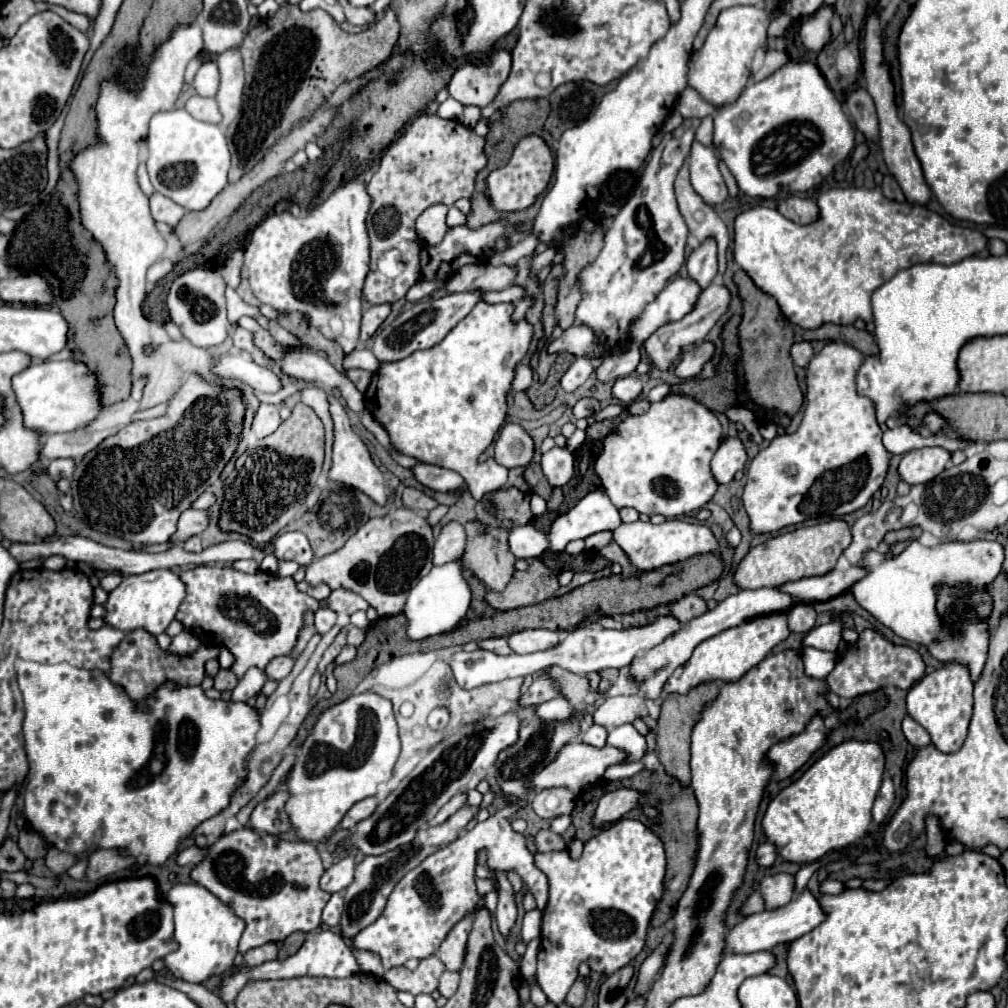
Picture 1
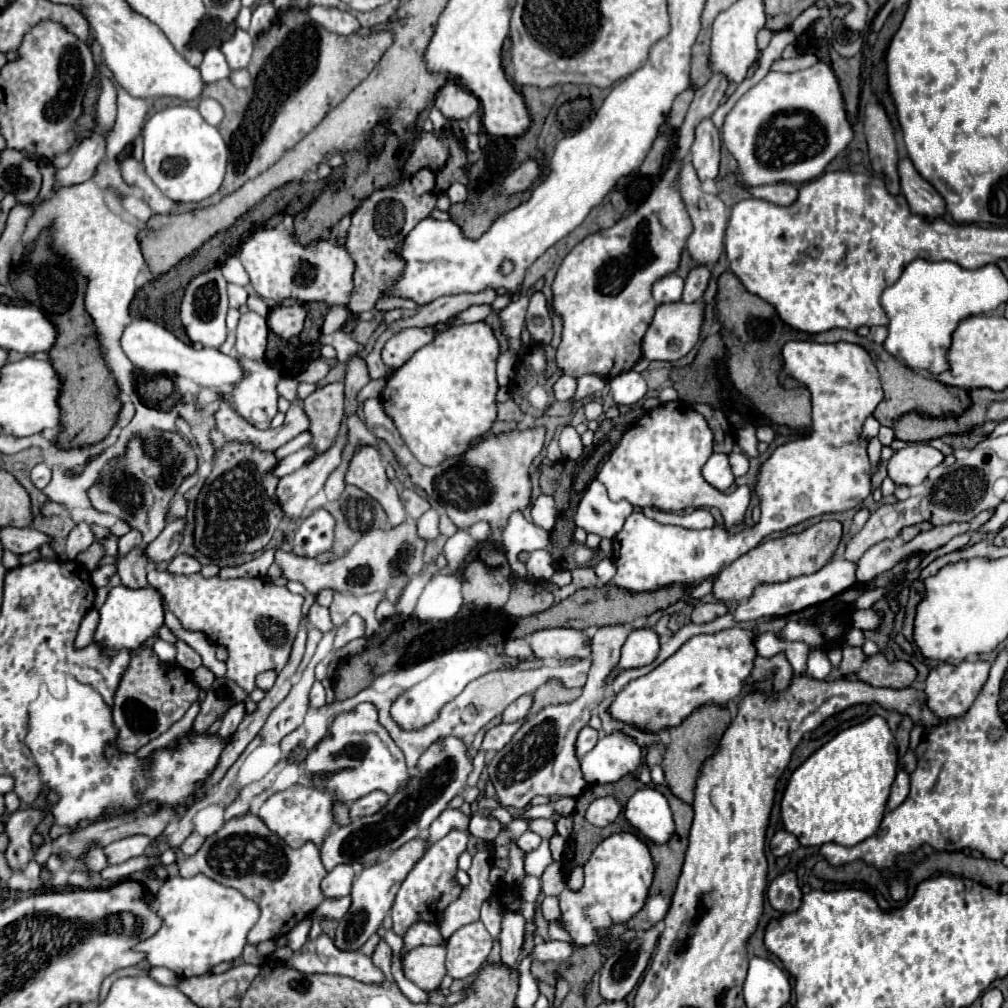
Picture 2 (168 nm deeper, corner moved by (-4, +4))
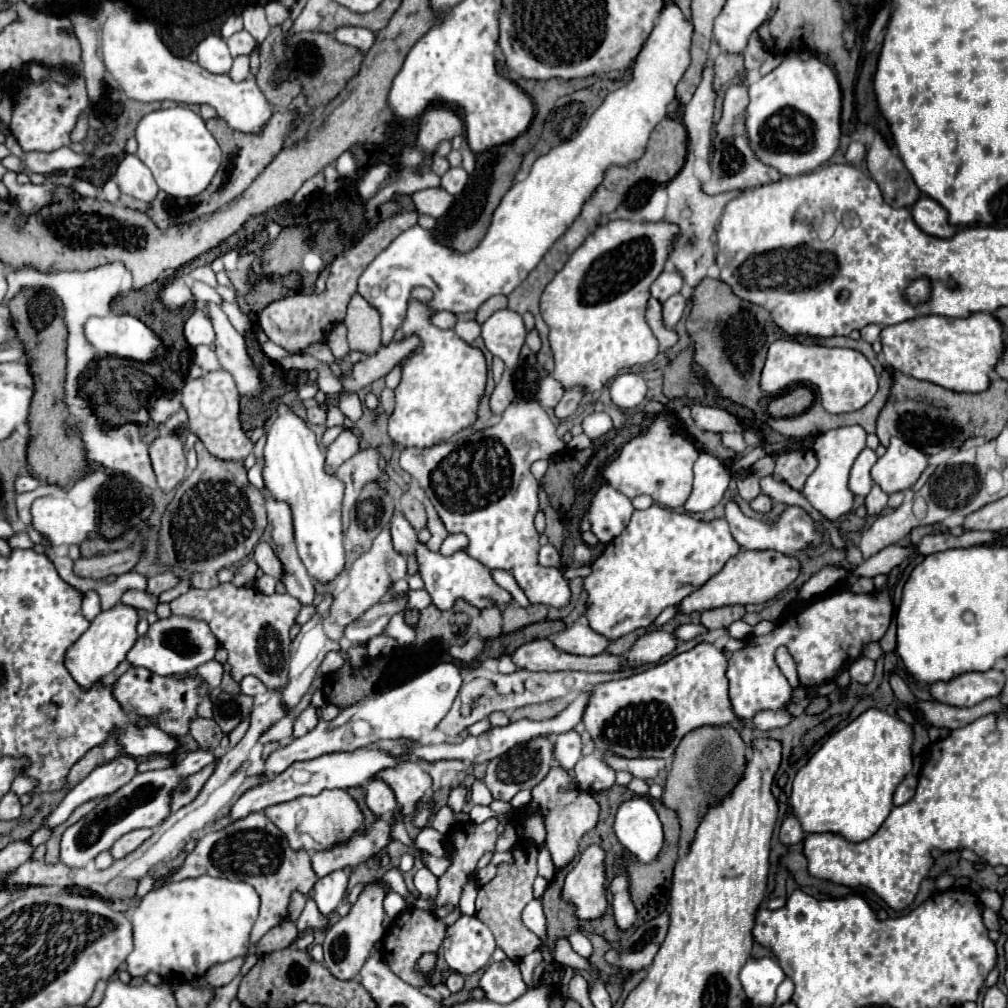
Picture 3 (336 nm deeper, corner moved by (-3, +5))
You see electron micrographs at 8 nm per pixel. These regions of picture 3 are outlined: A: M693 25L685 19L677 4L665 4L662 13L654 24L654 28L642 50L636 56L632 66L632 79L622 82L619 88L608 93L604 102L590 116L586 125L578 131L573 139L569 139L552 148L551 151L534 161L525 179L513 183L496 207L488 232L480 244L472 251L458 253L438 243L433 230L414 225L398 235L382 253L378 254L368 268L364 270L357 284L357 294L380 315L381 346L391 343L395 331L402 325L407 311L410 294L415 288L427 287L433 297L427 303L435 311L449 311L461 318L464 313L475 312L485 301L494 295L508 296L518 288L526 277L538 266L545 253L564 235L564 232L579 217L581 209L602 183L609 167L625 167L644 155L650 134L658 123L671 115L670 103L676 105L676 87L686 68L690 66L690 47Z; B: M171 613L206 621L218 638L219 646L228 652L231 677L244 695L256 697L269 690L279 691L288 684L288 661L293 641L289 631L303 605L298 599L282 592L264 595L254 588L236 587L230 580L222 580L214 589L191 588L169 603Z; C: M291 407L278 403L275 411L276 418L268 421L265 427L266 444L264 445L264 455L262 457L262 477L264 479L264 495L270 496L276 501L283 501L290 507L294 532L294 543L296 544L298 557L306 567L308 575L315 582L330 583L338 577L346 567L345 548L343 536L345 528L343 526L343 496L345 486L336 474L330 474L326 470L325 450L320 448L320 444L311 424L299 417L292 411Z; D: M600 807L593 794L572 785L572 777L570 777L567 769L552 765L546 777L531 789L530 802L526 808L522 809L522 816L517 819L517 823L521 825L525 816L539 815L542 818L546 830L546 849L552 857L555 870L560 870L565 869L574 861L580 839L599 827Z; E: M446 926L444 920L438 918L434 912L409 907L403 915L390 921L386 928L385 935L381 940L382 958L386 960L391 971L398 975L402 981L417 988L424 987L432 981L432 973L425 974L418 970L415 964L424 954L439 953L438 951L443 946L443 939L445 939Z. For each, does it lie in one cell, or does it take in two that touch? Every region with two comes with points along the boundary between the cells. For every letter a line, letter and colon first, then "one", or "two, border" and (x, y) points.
A: one
B: two, border (237, 682), (246, 674), (251, 674), (265, 687)
C: one
D: one
E: one

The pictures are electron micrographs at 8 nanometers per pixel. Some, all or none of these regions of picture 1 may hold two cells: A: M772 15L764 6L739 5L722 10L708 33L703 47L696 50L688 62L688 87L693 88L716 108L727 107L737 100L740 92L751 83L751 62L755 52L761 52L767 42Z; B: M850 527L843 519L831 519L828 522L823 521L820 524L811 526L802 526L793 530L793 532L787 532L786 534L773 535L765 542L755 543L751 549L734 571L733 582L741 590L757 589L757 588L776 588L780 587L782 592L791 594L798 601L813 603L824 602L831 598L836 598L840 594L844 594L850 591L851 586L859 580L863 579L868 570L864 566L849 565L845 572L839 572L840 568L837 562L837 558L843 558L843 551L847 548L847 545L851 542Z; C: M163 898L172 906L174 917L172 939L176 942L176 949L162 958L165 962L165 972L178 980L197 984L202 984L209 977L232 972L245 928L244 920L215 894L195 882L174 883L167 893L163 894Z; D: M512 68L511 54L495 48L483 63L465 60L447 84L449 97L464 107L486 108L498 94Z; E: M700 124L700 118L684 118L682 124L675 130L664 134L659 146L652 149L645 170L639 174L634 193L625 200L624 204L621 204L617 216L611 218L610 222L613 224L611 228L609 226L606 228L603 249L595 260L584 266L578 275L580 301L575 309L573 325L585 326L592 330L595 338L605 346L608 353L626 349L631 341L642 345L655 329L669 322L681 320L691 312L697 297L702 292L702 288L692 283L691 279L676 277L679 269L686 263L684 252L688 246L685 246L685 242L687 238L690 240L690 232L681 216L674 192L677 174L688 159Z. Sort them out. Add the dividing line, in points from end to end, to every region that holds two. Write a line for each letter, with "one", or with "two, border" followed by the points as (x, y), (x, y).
A: one
B: two, border (838, 567), (822, 575), (786, 581), (780, 587)
C: one
D: one
E: two, border (675, 277), (671, 278), (662, 287), (632, 322), (629, 328), (632, 340)

